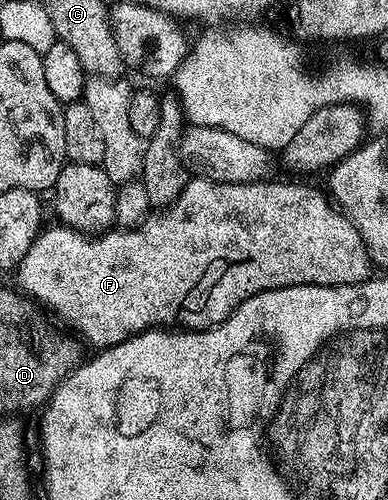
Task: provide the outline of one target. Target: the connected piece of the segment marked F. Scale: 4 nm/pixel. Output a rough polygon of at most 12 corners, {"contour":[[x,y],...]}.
{"contour":[[194,175],[132,229],[16,270],[95,350],[224,323],[370,253],[304,185]]}

